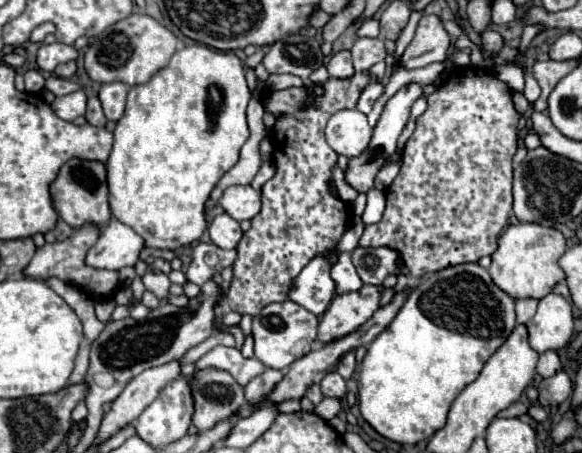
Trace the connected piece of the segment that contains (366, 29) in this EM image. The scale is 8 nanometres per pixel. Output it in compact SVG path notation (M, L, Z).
M369 18L369 20L363 20L355 32L359 38L377 38L379 34L379 22L375 18Z

